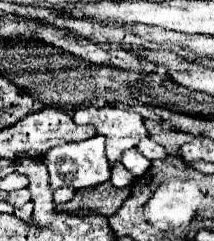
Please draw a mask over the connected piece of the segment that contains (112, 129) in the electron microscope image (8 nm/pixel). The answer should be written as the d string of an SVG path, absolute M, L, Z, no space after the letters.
M116 106L80 108L74 112L72 120L76 124L92 124L96 134L106 138L106 158L110 168L114 162L120 162L126 150L136 148L142 138L148 138L144 118L136 112L128 112Z

